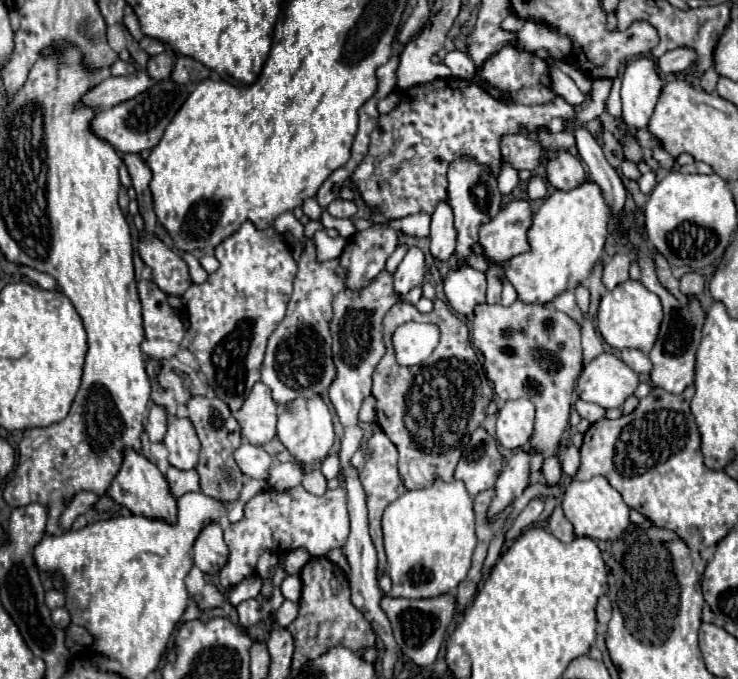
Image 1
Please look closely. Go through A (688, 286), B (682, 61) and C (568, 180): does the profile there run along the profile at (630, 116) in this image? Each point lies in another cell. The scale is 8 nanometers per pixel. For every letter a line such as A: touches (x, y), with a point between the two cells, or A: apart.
A: apart
B: touches (657, 66)
C: apart

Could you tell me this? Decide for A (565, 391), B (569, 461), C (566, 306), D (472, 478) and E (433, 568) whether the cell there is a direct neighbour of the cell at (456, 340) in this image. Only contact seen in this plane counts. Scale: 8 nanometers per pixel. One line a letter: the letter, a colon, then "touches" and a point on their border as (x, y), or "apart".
A: touches (481, 364)
B: apart
C: apart
D: touches (463, 448)
E: touches (430, 483)

